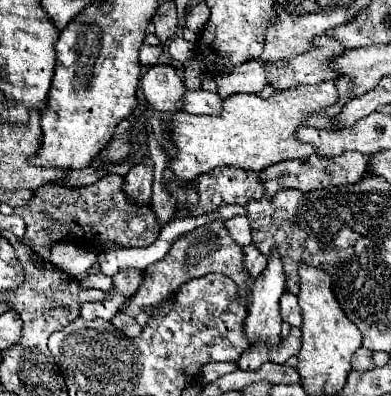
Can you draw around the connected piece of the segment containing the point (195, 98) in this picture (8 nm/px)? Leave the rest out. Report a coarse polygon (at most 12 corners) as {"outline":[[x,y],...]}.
{"outline":[[208,90],[186,92],[184,110],[218,116],[224,98]]}

